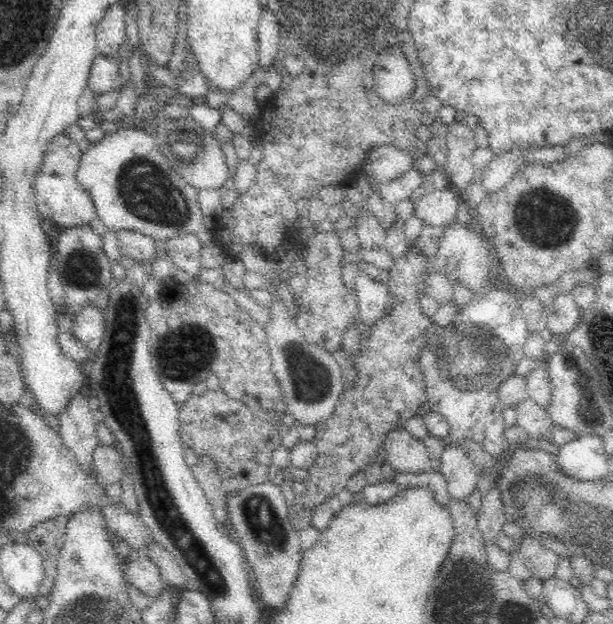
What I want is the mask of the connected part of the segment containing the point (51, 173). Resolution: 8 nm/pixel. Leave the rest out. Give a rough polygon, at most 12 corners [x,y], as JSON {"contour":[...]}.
{"contour":[[66,133],[42,150],[34,199],[65,229],[97,218],[78,182],[84,152]]}

